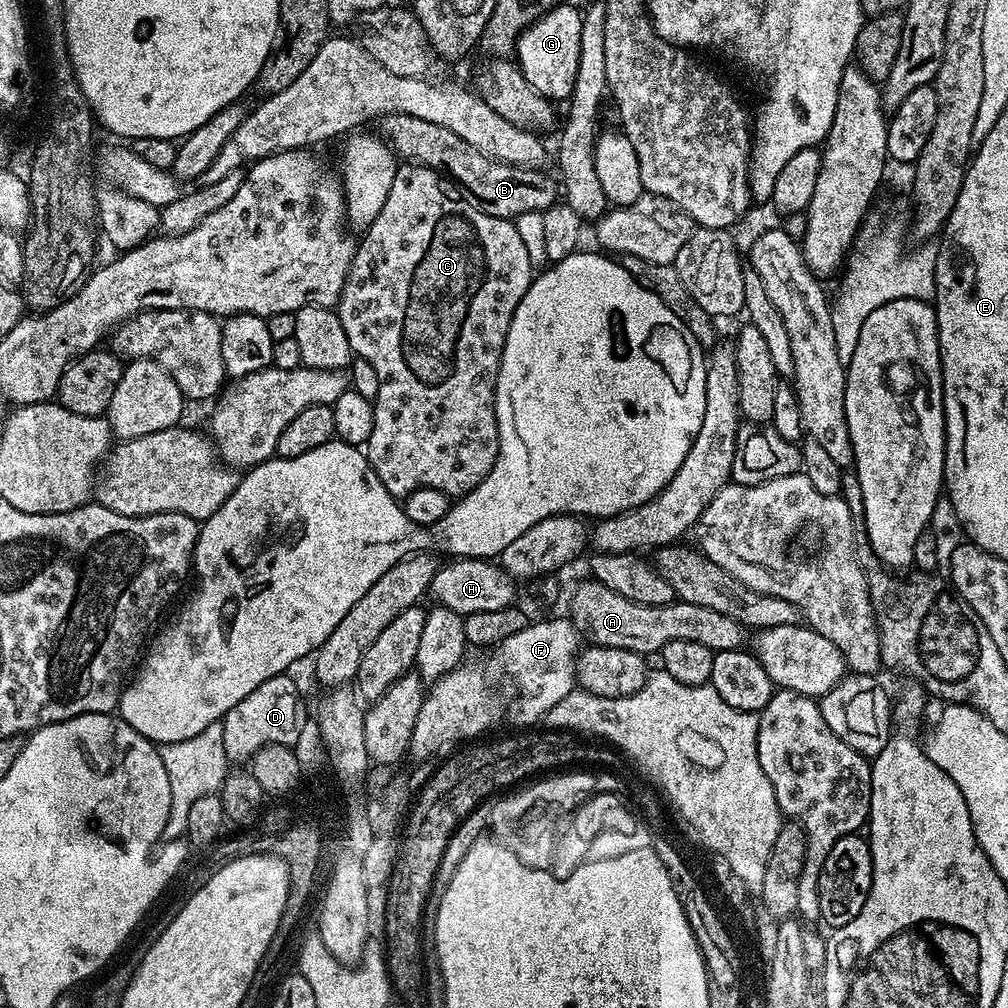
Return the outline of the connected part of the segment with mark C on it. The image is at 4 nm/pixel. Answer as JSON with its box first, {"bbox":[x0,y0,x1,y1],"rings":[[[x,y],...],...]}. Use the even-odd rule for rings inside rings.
{"bbox":[338,162,534,498],"rings":[[[411,162],[401,163],[397,167],[393,186],[382,210],[378,211],[372,224],[363,229],[361,236],[364,237],[361,240],[359,237],[356,244],[352,265],[340,295],[338,315],[353,353],[359,359],[370,362],[374,370],[378,370],[378,394],[372,405],[374,430],[370,430],[366,445],[368,463],[371,464],[374,474],[378,474],[382,486],[386,486],[386,490],[390,490],[394,497],[403,498],[419,488],[433,488],[448,493],[449,497],[459,498],[483,482],[498,458],[500,443],[496,421],[496,383],[500,359],[510,322],[514,318],[514,310],[518,310],[522,294],[526,294],[534,279],[534,269],[529,256],[526,255],[526,245],[513,221],[486,214],[479,204],[465,198],[461,189],[447,175],[441,174],[435,168],[428,168],[425,164]]]}

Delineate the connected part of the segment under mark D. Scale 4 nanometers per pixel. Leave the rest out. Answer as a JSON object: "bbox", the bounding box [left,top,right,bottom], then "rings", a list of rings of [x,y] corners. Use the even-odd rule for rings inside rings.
{"bbox":[222,675,308,766],"rings":[[[291,675],[275,676],[258,690],[250,690],[234,710],[225,714],[222,721],[222,742],[226,746],[226,754],[233,765],[240,766],[251,761],[252,755],[267,744],[286,744],[296,746],[300,735],[304,732],[304,723],[308,720],[308,712],[304,709],[304,700],[300,697],[300,688],[291,680]]]}

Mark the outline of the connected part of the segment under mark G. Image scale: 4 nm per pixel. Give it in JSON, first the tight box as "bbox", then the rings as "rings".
{"bbox":[514,2,582,102],"rings":[[[561,2],[557,8],[551,8],[542,18],[538,18],[525,32],[516,39],[514,59],[520,66],[520,72],[534,86],[538,94],[545,96],[549,102],[567,101],[574,90],[574,82],[578,78],[578,50],[582,43],[582,12],[578,7]]]}

